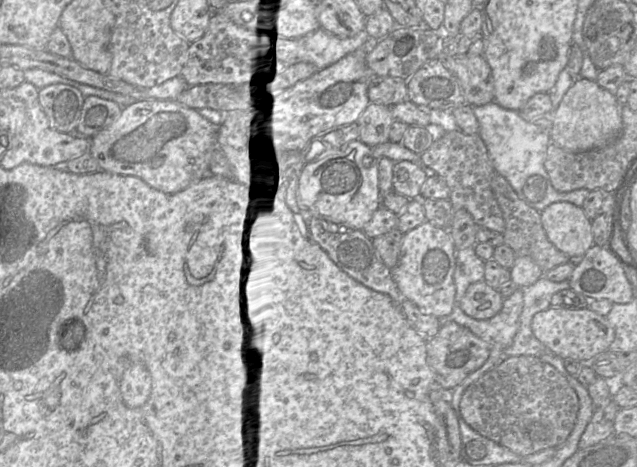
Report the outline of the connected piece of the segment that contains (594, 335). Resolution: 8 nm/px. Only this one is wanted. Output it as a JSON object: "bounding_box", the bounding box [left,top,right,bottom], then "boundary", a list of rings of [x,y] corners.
{"bounding_box":[531,306,615,363],"boundary":[[[550,306],[533,316],[531,329],[534,336],[554,354],[562,359],[573,359],[582,363],[589,363],[594,357],[607,351],[615,334],[607,318],[589,308]]]}

